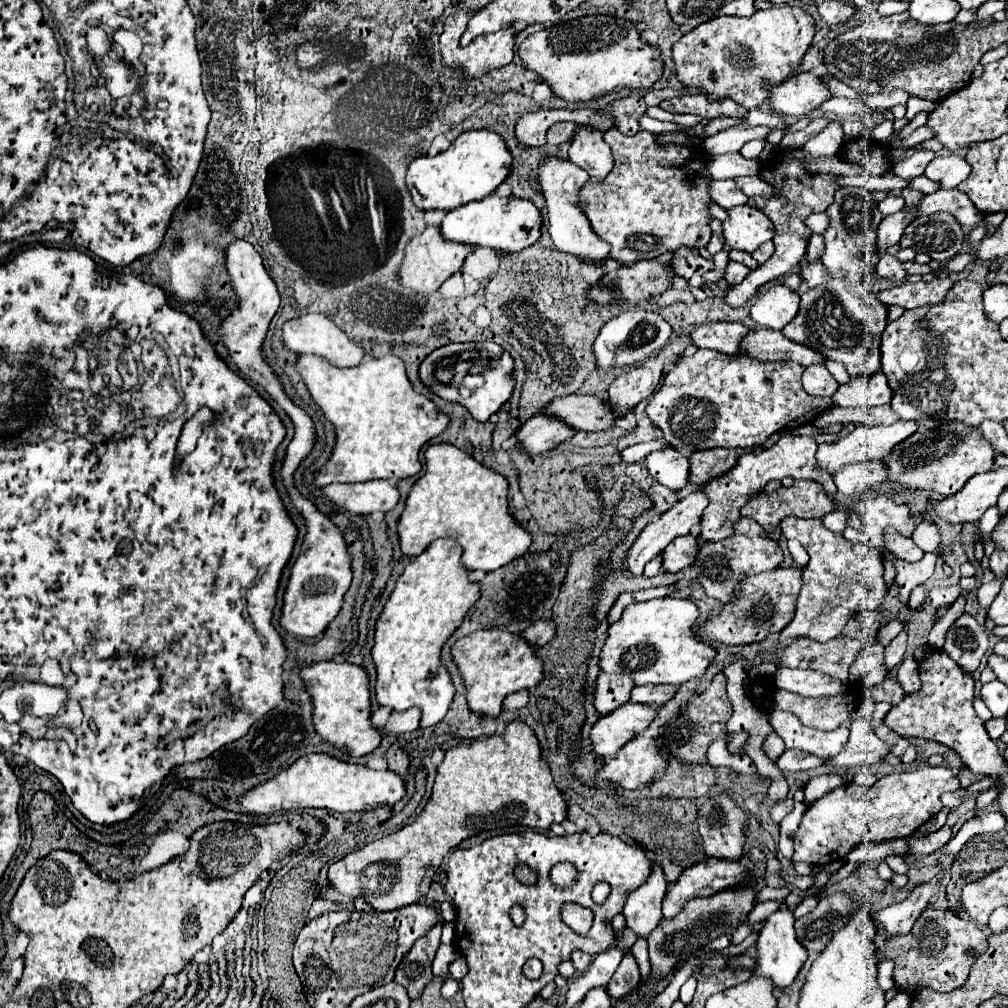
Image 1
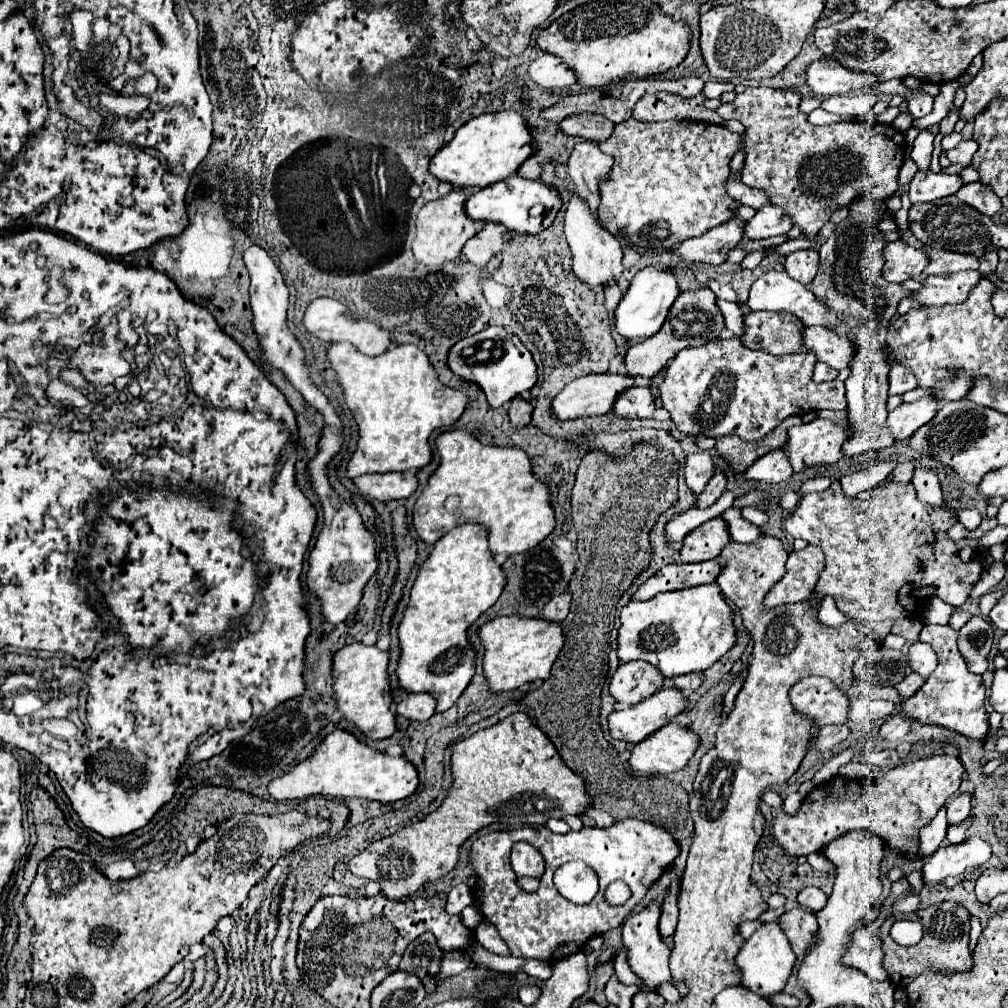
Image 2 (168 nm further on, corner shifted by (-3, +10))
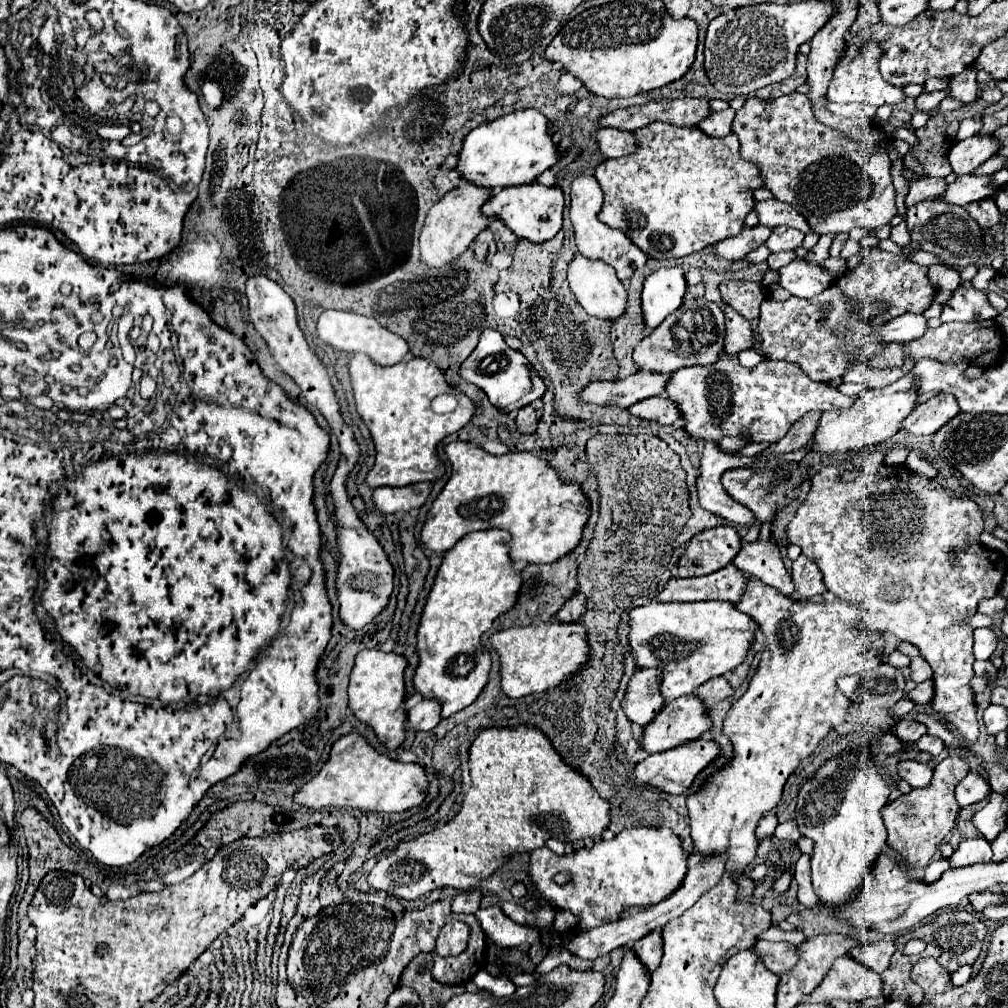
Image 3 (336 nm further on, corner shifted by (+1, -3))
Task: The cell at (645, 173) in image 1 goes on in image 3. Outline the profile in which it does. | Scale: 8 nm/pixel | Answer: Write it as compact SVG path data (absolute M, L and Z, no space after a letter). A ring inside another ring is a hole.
M655 121L647 127L641 127L635 131L635 137L639 141L637 145L637 151L627 155L627 157L619 157L619 159L607 159L603 161L601 165L597 165L595 169L595 177L601 185L601 191L603 191L603 209L599 213L599 219L603 223L607 223L609 227L615 227L615 229L621 229L627 237L633 239L633 243L645 251L651 259L675 259L675 257L685 257L685 255L691 255L691 253L697 253L701 251L703 247L709 247L709 245L715 245L727 237L733 237L737 235L741 229L743 229L743 221L745 221L745 215L753 209L755 205L755 199L753 199L753 191L763 187L763 177L761 177L761 171L757 167L757 163L751 163L751 161L745 161L741 155L739 155L739 139L737 135L731 131L727 137L709 137L707 133L703 133L699 127L675 127L675 125L667 125L667 123L661 123L661 121Z

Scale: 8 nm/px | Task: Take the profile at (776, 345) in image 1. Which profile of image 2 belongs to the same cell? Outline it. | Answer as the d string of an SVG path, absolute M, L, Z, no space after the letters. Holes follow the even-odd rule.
M805 326L801 340L817 356L817 360L841 370L851 364L853 346L845 336L837 336L825 326Z

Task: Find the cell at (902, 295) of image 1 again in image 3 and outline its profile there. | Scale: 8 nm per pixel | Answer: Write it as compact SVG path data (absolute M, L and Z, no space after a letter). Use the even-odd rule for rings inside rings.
M957 287L953 297L945 303L943 313L941 313L941 321L987 321L987 319L995 319L999 313L991 307L991 303L987 301L987 295L983 291L977 289L965 289L965 287Z

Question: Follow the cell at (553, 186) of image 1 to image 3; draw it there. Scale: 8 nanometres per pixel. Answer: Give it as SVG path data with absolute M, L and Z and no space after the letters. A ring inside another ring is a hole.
M577 253L575 259L569 263L567 281L569 281L569 287L575 293L577 301L583 305L583 309L589 315L599 317L603 321L615 321L625 313L625 309L627 309L627 291L625 291L623 283L619 283L615 271L607 263L591 261L591 259L585 259L583 255Z

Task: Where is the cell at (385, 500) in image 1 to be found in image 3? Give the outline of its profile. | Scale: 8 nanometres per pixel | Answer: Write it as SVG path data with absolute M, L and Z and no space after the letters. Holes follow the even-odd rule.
M413 483L407 487L379 487L373 493L375 505L381 513L401 513L421 507L431 493L431 483Z

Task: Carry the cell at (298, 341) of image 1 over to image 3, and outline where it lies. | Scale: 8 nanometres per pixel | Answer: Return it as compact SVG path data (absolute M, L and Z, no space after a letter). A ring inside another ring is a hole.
M323 311L317 323L317 333L331 347L347 351L347 353L365 353L377 365L383 365L383 367L399 363L409 353L409 345L405 339L381 327L375 319L353 313L353 311Z

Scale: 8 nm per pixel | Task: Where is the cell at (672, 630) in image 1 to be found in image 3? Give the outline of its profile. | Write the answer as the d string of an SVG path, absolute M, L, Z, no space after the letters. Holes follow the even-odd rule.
M699 601L699 603L647 603L629 611L631 617L631 631L629 641L635 653L635 663L639 667L657 667L663 671L661 695L665 701L673 701L677 697L693 693L705 681L719 677L731 669L735 669L749 653L753 643L753 635L757 631L757 623L741 613L729 601Z

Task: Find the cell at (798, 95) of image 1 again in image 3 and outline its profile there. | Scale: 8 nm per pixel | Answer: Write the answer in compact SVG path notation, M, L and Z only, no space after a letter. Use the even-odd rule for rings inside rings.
M863 43L859 55L853 61L837 65L835 71L833 71L833 79L829 83L829 89L827 89L827 101L835 101L835 103L871 103L871 105L877 105L877 107L895 105L895 103L905 101L907 95L903 93L903 89L887 83L879 75L879 55L881 55L879 43Z

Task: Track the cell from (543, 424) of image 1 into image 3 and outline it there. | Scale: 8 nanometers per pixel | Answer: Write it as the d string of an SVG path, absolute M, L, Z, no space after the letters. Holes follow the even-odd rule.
M639 371L623 381L591 383L587 389L583 389L581 397L595 405L617 405L625 409L647 397L661 395L665 391L667 379L671 379L671 375L655 375L649 371Z

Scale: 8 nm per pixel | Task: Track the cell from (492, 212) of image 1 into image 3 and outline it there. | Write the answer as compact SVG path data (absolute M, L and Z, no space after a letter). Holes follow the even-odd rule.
M537 181L523 187L507 187L483 205L483 213L501 219L517 237L541 243L555 237L563 225L563 191L559 187L545 187Z

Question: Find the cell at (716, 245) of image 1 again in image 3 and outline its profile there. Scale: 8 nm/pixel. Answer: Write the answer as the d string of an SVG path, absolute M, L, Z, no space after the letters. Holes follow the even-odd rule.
M763 225L745 227L739 235L713 245L713 253L717 253L719 257L725 257L727 261L743 259L747 253L763 245L767 241L767 235L771 235L769 227L763 227Z

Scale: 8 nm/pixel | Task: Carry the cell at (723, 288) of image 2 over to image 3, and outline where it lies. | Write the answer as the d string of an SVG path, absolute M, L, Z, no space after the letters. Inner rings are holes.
M723 305L723 311L727 315L727 339L725 339L725 353L737 355L741 349L753 349L757 339L753 333L753 327L747 319L743 319L737 311L733 311L729 305Z

